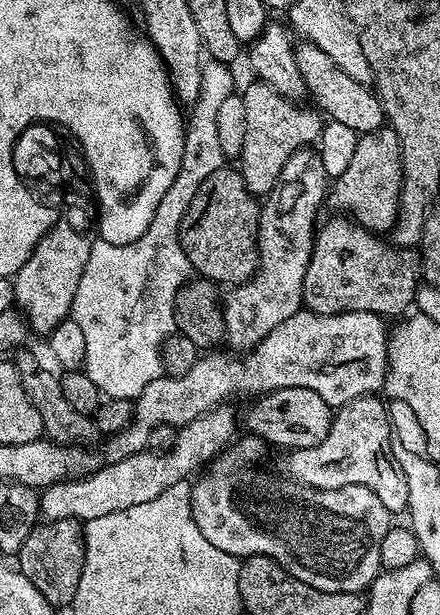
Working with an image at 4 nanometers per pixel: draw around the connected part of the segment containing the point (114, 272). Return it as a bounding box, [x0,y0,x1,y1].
[71,61,236,400]

